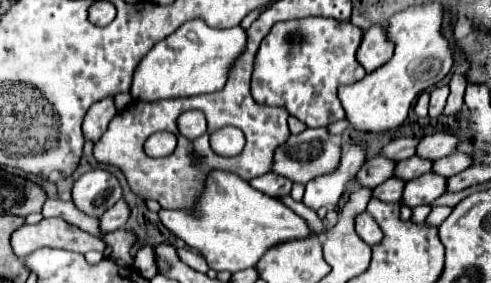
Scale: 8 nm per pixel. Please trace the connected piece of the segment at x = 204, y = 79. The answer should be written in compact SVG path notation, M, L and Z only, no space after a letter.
M203 19L185 21L175 33L157 43L139 63L133 75L133 99L157 101L173 97L193 97L221 91L233 63L247 47L247 31L237 25L229 29L213 29Z

